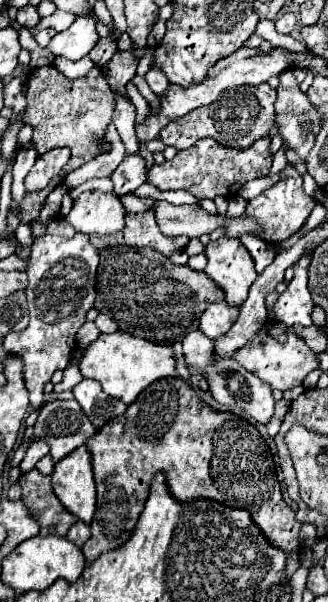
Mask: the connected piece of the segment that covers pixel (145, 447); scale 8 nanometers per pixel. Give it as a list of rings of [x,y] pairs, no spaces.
[[[161,378],[153,382],[153,386],[145,388],[137,396],[137,400],[127,406],[125,414],[113,418],[103,428],[99,428],[97,436],[89,438],[85,446],[91,452],[93,476],[97,484],[97,510],[91,522],[91,538],[81,548],[87,562],[93,562],[99,554],[119,548],[123,542],[129,540],[135,528],[135,522],[143,510],[143,504],[149,496],[151,478],[155,472],[163,470],[167,476],[171,494],[175,494],[177,500],[181,502],[187,502],[193,498],[211,498],[217,502],[225,502],[227,506],[249,510],[255,524],[263,530],[263,534],[275,546],[287,552],[287,570],[289,570],[287,574],[291,576],[297,570],[297,564],[299,564],[299,538],[297,536],[299,536],[301,522],[297,522],[295,510],[289,508],[281,496],[281,486],[275,474],[273,454],[265,438],[247,420],[237,418],[235,414],[217,412],[211,406],[207,406],[183,378]]]

